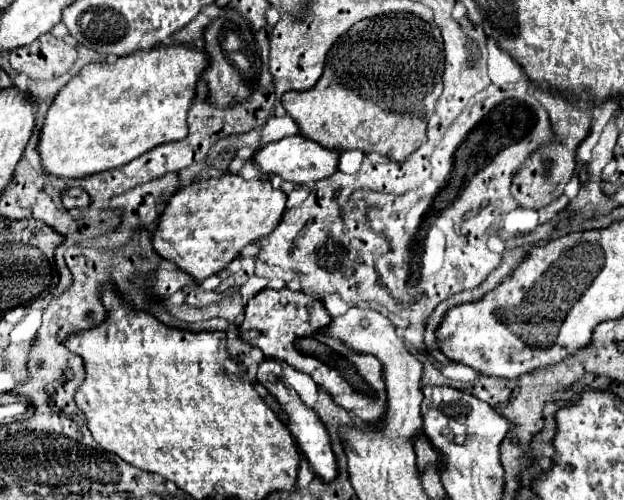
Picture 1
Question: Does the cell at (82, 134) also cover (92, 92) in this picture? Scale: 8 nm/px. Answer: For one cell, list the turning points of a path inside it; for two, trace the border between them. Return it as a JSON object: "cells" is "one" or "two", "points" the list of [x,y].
{"cells":"one","points":[[92,114]]}

